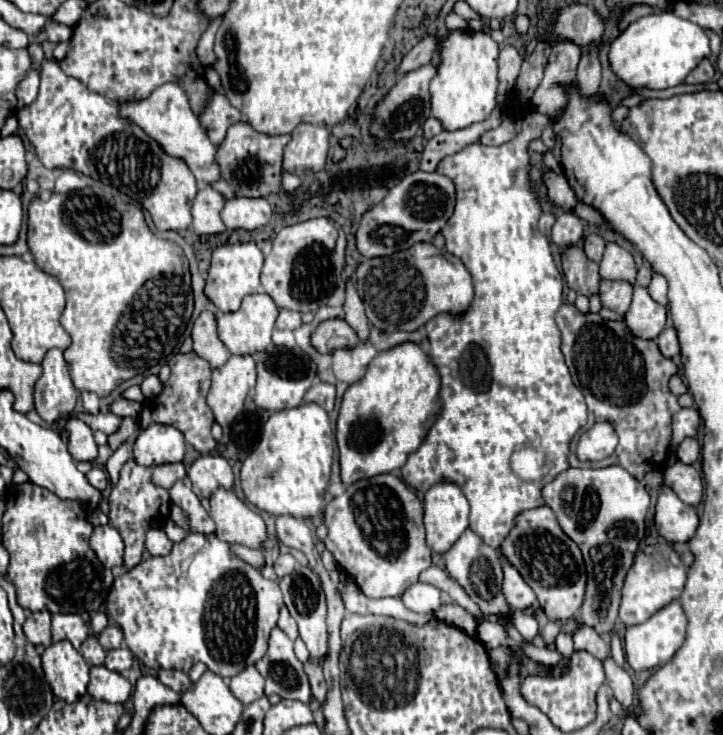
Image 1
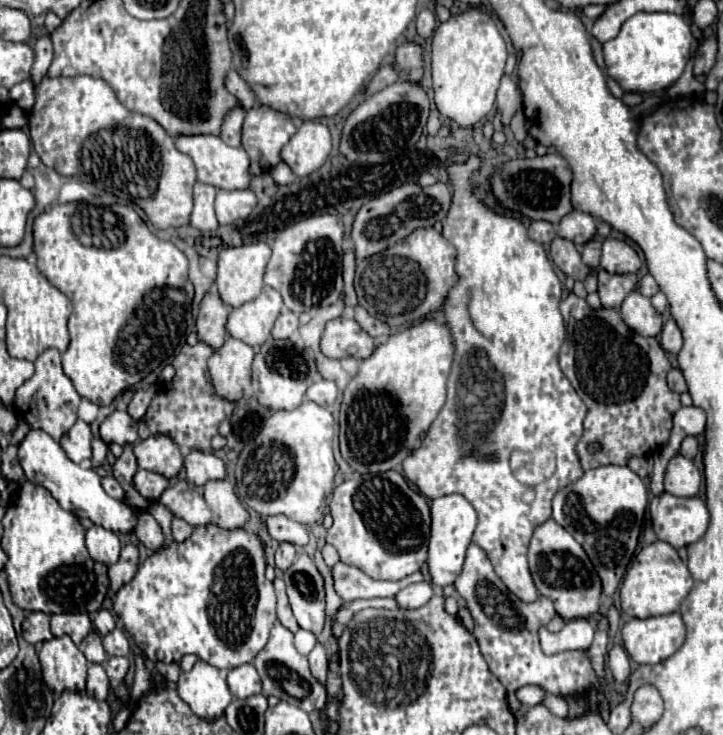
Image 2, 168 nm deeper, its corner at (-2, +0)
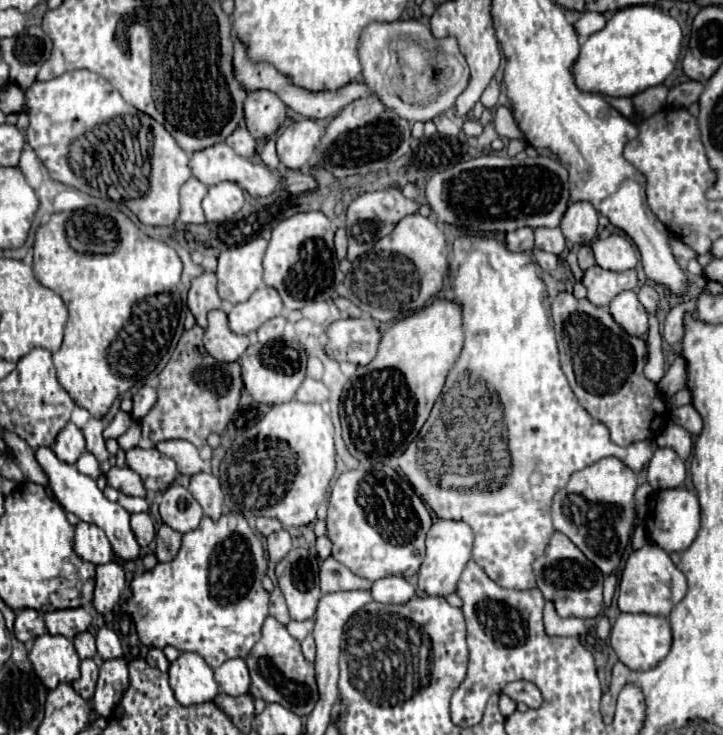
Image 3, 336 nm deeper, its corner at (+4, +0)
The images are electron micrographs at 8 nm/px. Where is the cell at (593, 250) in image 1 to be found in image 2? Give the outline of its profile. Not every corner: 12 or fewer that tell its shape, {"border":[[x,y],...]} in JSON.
{"border":[[601,240],[585,244],[583,262],[591,270],[599,270]]}

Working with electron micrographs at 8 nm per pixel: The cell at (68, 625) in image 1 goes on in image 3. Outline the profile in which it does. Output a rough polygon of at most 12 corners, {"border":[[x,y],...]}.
{"border":[[85,608],[43,614],[49,634],[75,638],[91,624]]}

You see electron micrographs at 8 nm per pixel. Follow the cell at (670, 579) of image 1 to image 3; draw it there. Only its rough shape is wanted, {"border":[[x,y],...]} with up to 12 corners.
{"border":[[649,542],[625,562],[619,610],[669,616],[685,574]]}

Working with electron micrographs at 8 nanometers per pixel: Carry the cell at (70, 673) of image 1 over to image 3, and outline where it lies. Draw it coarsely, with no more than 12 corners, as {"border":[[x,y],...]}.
{"border":[[39,636],[29,652],[51,690],[79,676],[81,660],[65,636]]}

